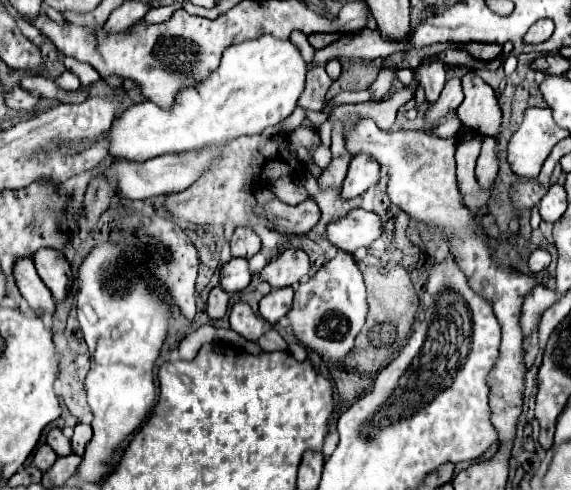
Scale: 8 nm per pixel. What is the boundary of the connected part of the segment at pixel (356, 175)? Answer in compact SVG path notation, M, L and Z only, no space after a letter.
M356 154L350 160L348 174L342 184L342 198L356 198L378 182L380 164L368 154Z

